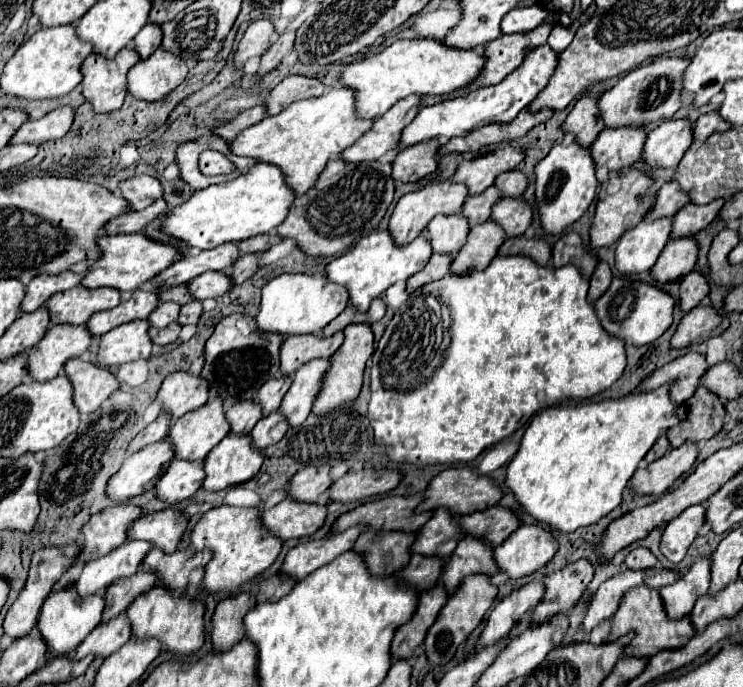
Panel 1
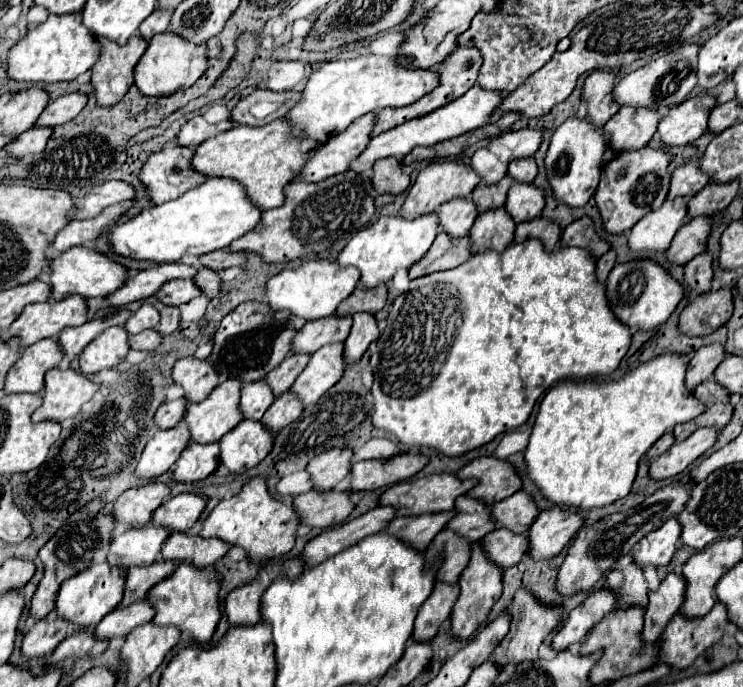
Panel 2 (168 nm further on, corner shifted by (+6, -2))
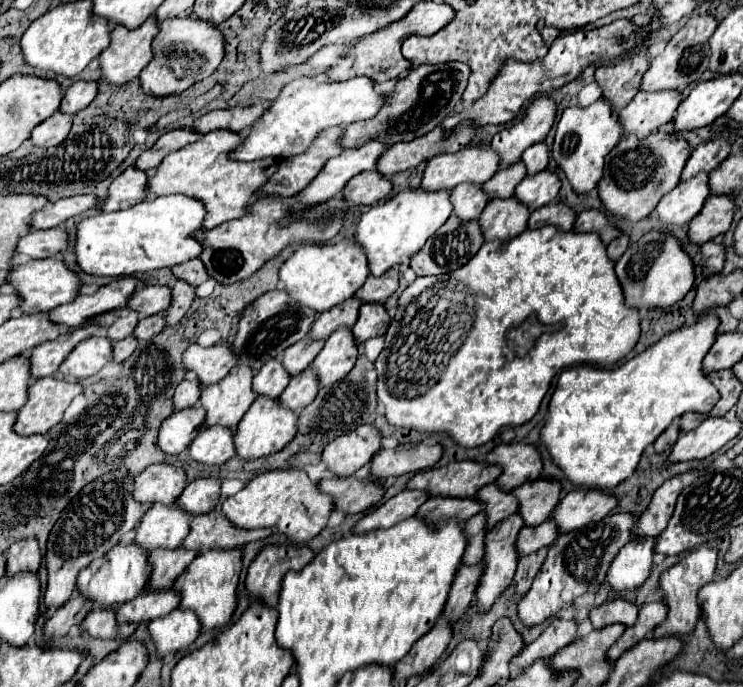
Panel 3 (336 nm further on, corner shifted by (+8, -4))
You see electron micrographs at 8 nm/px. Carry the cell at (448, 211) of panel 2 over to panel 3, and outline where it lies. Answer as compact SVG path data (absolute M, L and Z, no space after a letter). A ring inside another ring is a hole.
M460 183L458 187L452 189L452 205L454 205L454 213L462 219L462 221L470 221L470 219L478 219L480 213L484 211L486 203L488 203L488 195L484 193L484 189L476 183Z

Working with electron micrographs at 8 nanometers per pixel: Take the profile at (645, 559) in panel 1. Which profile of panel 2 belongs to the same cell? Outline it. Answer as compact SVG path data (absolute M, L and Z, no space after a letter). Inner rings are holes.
M632 561L628 563L624 569L612 569L610 575L608 575L608 581L606 585L610 589L616 589L622 597L624 597L624 605L618 605L618 607L628 607L628 605L648 605L648 583L642 575L642 569Z

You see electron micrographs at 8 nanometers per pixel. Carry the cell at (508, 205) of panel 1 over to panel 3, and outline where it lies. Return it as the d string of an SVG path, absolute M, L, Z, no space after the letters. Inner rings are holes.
M540 171L536 175L528 175L522 179L522 183L516 187L516 197L522 201L530 211L548 205L556 199L560 191L560 179L556 173Z

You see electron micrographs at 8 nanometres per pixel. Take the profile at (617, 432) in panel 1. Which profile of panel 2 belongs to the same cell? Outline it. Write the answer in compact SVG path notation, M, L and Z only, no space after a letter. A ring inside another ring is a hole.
M660 355L618 381L562 381L542 399L524 451L526 475L554 505L590 511L630 493L638 459L676 425L704 411L684 387L686 355Z

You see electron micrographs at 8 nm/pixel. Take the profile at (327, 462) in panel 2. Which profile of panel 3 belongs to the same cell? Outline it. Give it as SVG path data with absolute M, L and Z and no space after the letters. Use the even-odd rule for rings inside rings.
M364 423L328 443L322 453L322 461L328 465L332 475L346 477L368 465L380 449L380 443L382 433L374 425Z

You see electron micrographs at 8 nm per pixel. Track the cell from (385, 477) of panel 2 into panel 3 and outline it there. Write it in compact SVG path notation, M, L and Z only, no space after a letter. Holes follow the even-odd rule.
M416 445L414 449L382 449L372 459L370 475L378 481L388 479L390 475L414 473L420 469L434 467L442 457L442 445Z

